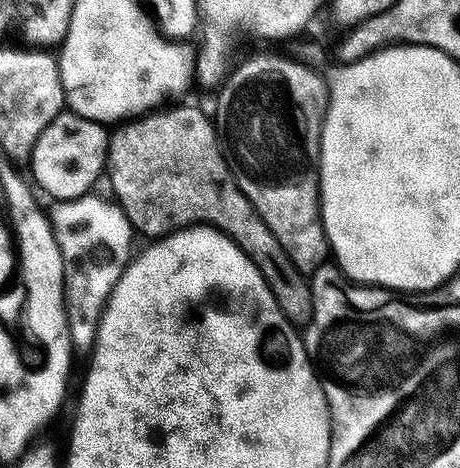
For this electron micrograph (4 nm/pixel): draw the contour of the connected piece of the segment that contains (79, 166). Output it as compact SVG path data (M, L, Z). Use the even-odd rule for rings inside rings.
M64 110L59 113L57 118L53 118L53 122L49 122L49 126L45 126L45 130L41 134L41 138L37 138L37 142L31 151L29 167L35 175L35 180L48 192L49 195L55 196L56 201L60 200L76 200L78 196L88 195L92 191L91 188L95 184L98 176L102 177L105 172L107 163L107 142L109 132L102 124L98 124L95 120L90 120L84 116L70 110Z

